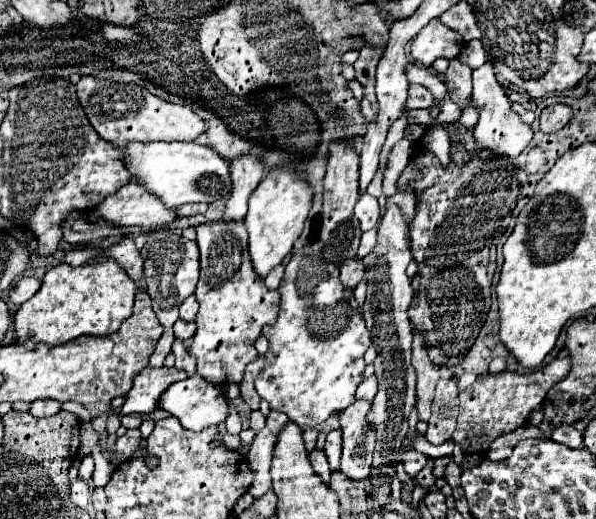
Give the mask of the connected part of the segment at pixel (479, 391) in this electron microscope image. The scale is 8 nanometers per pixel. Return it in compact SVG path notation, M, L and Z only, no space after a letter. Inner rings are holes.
M555 358L543 370L535 370L529 374L517 374L517 372L499 372L499 374L483 374L479 376L467 390L459 394L459 416L457 416L457 430L453 434L453 440L463 448L465 454L471 452L487 452L491 442L503 434L509 434L521 426L527 424L529 414L533 408L537 408L549 388L563 380L569 374L571 358Z

